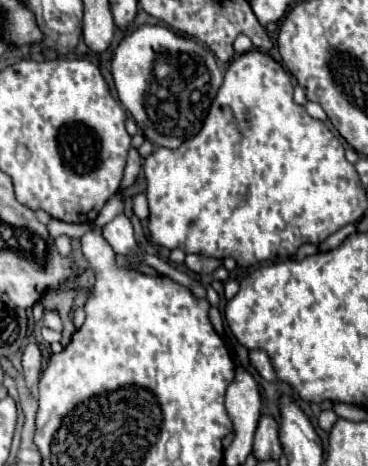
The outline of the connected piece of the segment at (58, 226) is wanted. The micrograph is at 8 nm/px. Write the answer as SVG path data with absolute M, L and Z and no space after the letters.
M50 219L50 223L46 225L48 227L48 233L56 239L60 235L68 235L68 237L74 237L78 239L80 235L84 235L84 229L88 229L88 225L74 225L74 223L64 223L60 219Z

